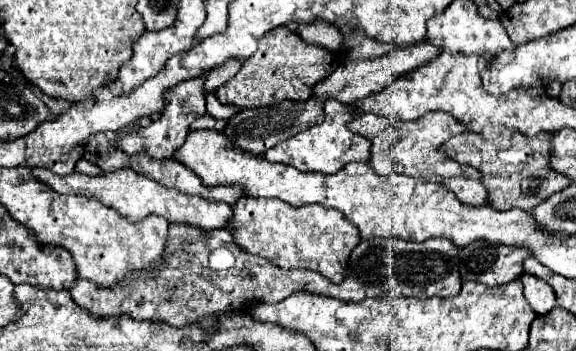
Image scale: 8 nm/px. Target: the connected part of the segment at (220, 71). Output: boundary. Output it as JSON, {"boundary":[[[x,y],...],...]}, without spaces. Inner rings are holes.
{"boundary":[[[228,61],[228,63],[224,63],[224,65],[220,65],[220,67],[216,67],[216,69],[212,69],[212,71],[208,71],[208,79],[204,81],[204,93],[208,95],[210,91],[214,91],[216,87],[220,87],[222,83],[226,83],[228,79],[232,79],[234,75],[236,75],[236,71],[240,69],[240,65],[242,65],[242,61]]]}

